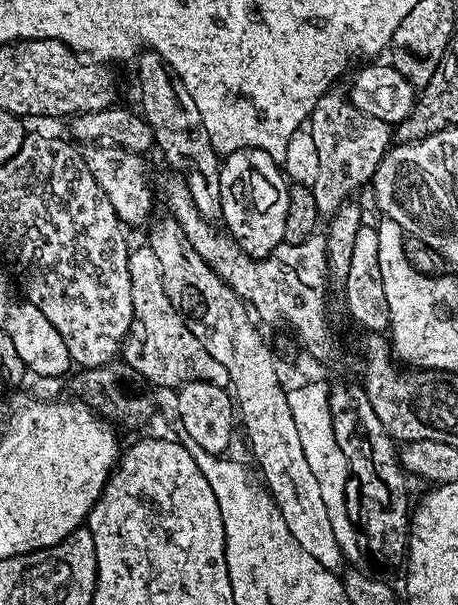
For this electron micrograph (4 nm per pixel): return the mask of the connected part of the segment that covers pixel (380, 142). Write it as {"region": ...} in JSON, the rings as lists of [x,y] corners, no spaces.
{"region":[[[327,91],[310,112],[308,131],[320,151],[320,172],[316,174],[313,191],[319,214],[332,215],[347,204],[362,184],[374,176],[376,167],[392,145],[392,127],[387,121],[364,115],[343,94]]]}

